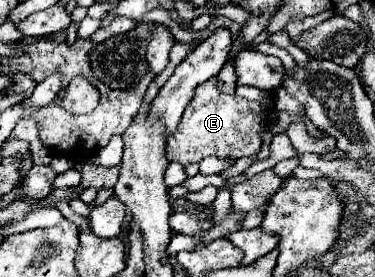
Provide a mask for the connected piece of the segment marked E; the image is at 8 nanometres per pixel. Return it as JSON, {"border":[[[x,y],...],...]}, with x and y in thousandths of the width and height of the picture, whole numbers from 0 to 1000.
{"border":[[[579,274],[531,303],[520,318],[520,339],[515,339],[504,383],[488,404],[472,484],[461,484],[461,498],[451,498],[443,513],[445,578],[499,599],[515,585],[536,585],[552,563],[632,578],[648,563],[685,556],[701,520],[696,477],[712,477],[723,455],[723,433],[728,433],[728,419],[717,419],[728,397],[723,332],[707,325],[701,347],[707,347],[712,375],[659,368],[659,361],[637,354],[632,339],[605,339],[584,318]]]}

